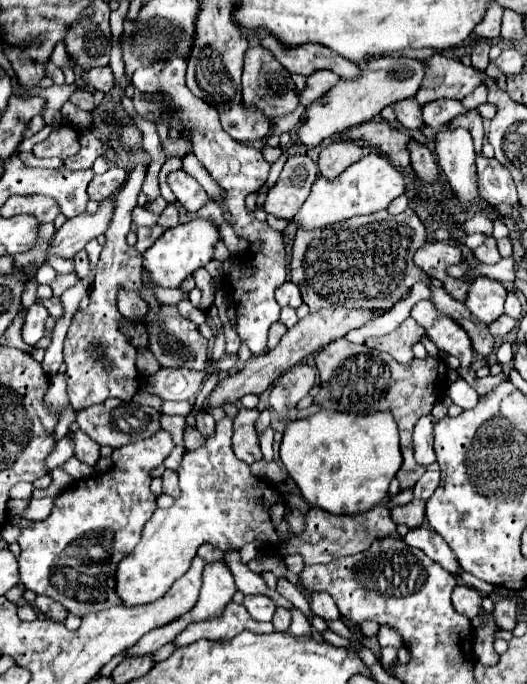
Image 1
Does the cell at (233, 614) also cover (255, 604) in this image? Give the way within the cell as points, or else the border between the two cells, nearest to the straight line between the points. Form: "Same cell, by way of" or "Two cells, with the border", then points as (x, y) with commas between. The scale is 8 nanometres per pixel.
Two cells, with the border (243, 605), (246, 608), (246, 611), (248, 611), (248, 613), (250, 614), (250, 617), (252, 617), (252, 619), (261, 622), (272, 622)

